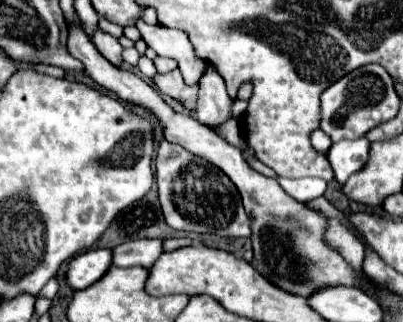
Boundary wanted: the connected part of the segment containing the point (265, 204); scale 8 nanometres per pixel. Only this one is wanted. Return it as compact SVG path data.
M76 25L68 27L68 45L66 47L72 57L82 61L86 73L96 83L114 91L124 101L148 107L160 119L160 123L164 127L166 141L178 143L178 145L186 147L188 151L192 151L194 155L202 155L204 159L208 159L212 165L220 167L230 177L230 181L238 187L238 191L242 195L244 209L252 215L252 247L254 247L256 269L266 279L270 279L284 291L300 295L300 297L308 297L308 295L312 295L312 291L318 291L320 287L328 287L328 285L356 287L356 271L350 269L344 263L344 259L340 259L340 255L336 251L332 251L322 239L324 229L326 229L324 215L318 215L318 211L312 211L312 209L304 207L300 201L292 199L288 193L282 191L282 187L274 179L264 177L264 175L256 173L254 169L250 169L246 159L242 157L242 153L236 147L228 145L210 127L202 125L200 121L192 119L190 115L172 111L162 101L162 97L148 83L144 83L138 75L114 67L108 59L104 59L100 55L100 51L94 47L90 37L80 27L76 27Z

